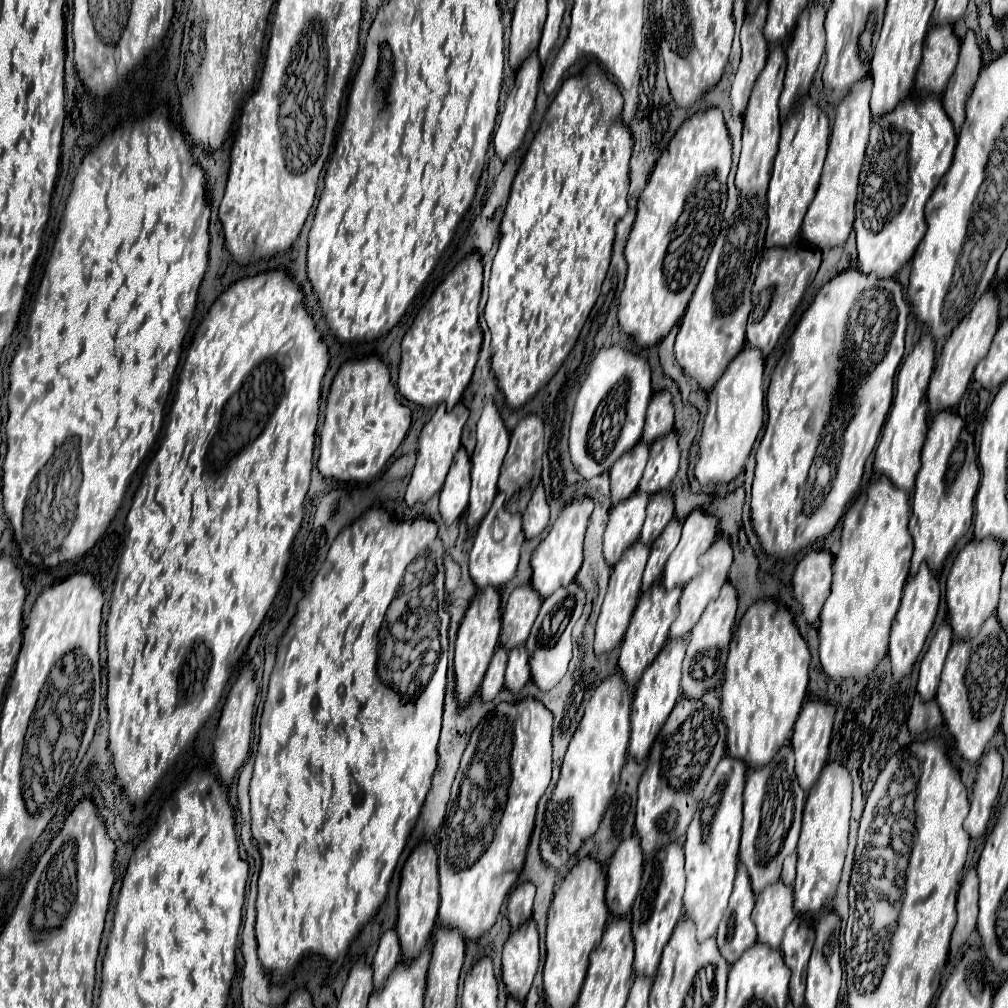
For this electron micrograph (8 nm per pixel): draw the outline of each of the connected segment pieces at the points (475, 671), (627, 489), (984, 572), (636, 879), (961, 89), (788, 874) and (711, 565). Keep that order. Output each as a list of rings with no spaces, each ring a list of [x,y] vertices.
[[[488,587],[488,591],[476,593],[458,629],[454,669],[456,669],[456,697],[460,707],[464,707],[482,685],[484,673],[498,645],[498,635],[500,635],[500,593],[494,587]]]
[[[638,443],[632,451],[624,453],[610,469],[610,497],[612,505],[628,499],[632,493],[636,493],[636,487],[640,483],[640,475],[648,461],[648,445]]]
[[[974,539],[956,555],[946,581],[946,603],[948,603],[948,615],[954,639],[976,637],[984,621],[992,613],[996,613],[1000,599],[1000,575],[1002,575],[1000,549],[1002,543],[996,539],[982,539],[982,541]]]
[[[636,835],[624,839],[608,865],[606,903],[614,917],[624,917],[636,899],[642,881],[642,849]]]
[[[968,31],[966,39],[962,41],[962,47],[960,47],[958,67],[944,93],[944,109],[948,111],[948,117],[952,119],[956,133],[960,131],[960,127],[966,119],[966,101],[968,101],[970,91],[974,89],[980,69],[982,69],[980,47],[976,43],[974,31]]]
[[[796,853],[788,855],[784,861],[784,869],[782,869],[782,881],[792,887],[794,885],[794,877],[796,877]]]
[[[726,535],[718,537],[716,543],[700,557],[700,565],[702,565],[702,571],[700,575],[696,575],[686,587],[684,587],[684,593],[680,597],[680,615],[678,619],[670,626],[670,639],[684,639],[690,635],[690,631],[694,629],[694,625],[700,621],[706,605],[716,599],[716,595],[720,593],[722,585],[728,581],[728,569],[732,565],[732,545],[728,541]]]

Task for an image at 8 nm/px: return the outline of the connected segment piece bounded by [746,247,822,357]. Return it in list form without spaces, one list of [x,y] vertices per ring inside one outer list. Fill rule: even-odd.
[[[774,247],[764,253],[760,267],[758,267],[754,287],[752,287],[754,309],[748,317],[748,331],[746,331],[748,345],[760,349],[760,353],[764,357],[768,357],[772,353],[772,349],[776,347],[776,343],[778,343],[784,327],[788,325],[792,313],[796,311],[806,287],[816,277],[820,261],[822,261],[820,249],[810,251],[810,249],[802,249],[802,247]]]

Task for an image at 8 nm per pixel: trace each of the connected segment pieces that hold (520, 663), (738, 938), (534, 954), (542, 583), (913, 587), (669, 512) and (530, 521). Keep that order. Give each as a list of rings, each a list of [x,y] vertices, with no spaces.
[[[516,647],[510,651],[506,667],[506,689],[518,693],[530,681],[530,667],[526,647]]]
[[[738,865],[738,875],[729,899],[728,911],[718,927],[718,949],[722,957],[732,965],[738,957],[756,943],[756,927],[750,919],[754,907],[754,893],[746,867]]]
[[[530,919],[514,931],[502,953],[502,981],[506,991],[524,1003],[538,969],[538,929]]]
[[[574,499],[572,503],[568,503],[560,517],[556,519],[556,523],[552,525],[548,537],[536,547],[536,551],[532,553],[532,587],[546,599],[550,597],[556,589],[566,587],[574,581],[580,565],[583,563],[583,542],[584,529],[588,527],[588,515],[592,513],[592,501],[590,499]]]
[[[924,563],[924,567],[920,567],[918,575],[914,579],[910,579],[904,587],[904,597],[902,597],[902,605],[894,617],[894,623],[892,623],[892,635],[890,635],[890,661],[892,661],[892,675],[896,681],[900,681],[902,677],[906,677],[926,639],[928,639],[928,633],[932,631],[932,625],[934,625],[934,619],[936,619],[936,611],[938,611],[938,603],[940,603],[940,585],[938,585],[938,579],[936,575],[928,569],[928,565]]]
[[[664,491],[664,495],[652,495],[652,499],[648,501],[646,523],[644,523],[640,541],[646,547],[650,547],[658,539],[658,535],[664,531],[664,527],[670,523],[672,517],[674,517],[672,493],[670,491]]]
[[[540,485],[540,487],[536,487],[536,491],[528,503],[528,511],[524,511],[524,515],[522,515],[522,527],[524,527],[526,539],[538,537],[548,527],[548,519],[550,519],[550,509],[544,499],[544,487]]]

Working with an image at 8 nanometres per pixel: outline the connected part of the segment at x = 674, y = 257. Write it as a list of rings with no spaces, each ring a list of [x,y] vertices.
[[[698,111],[682,123],[680,131],[676,131],[672,143],[668,145],[668,153],[658,159],[650,181],[640,195],[638,215],[626,243],[628,277],[618,303],[618,321],[622,331],[626,335],[632,335],[642,347],[652,347],[660,339],[664,339],[670,329],[682,319],[688,307],[688,301],[710,257],[712,245],[720,233],[720,221],[726,207],[726,177],[730,165],[732,143],[722,119],[722,111]]]

